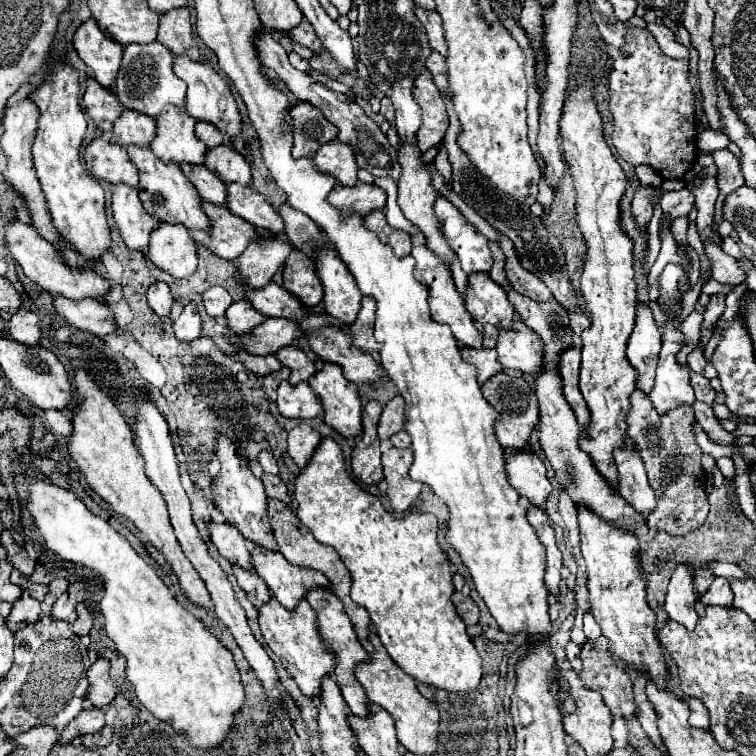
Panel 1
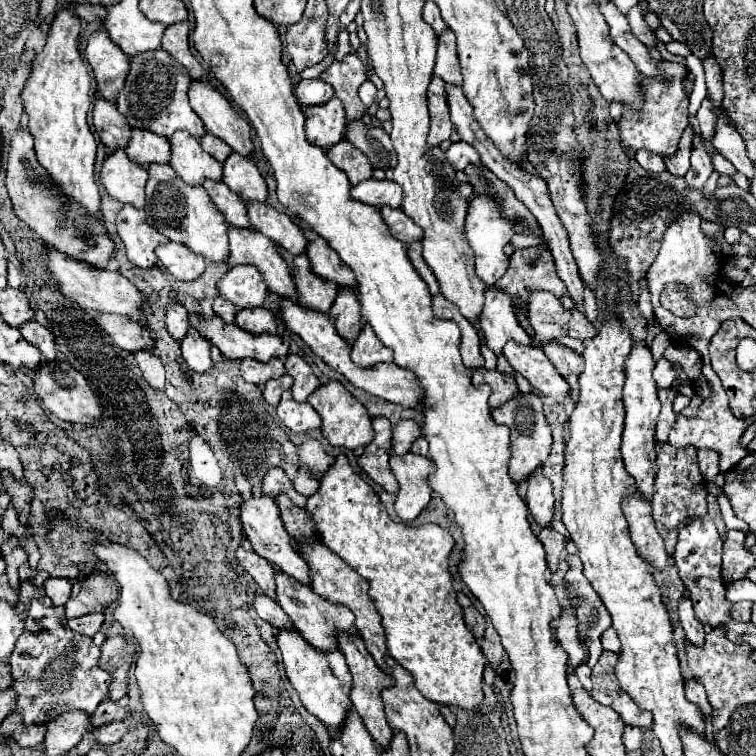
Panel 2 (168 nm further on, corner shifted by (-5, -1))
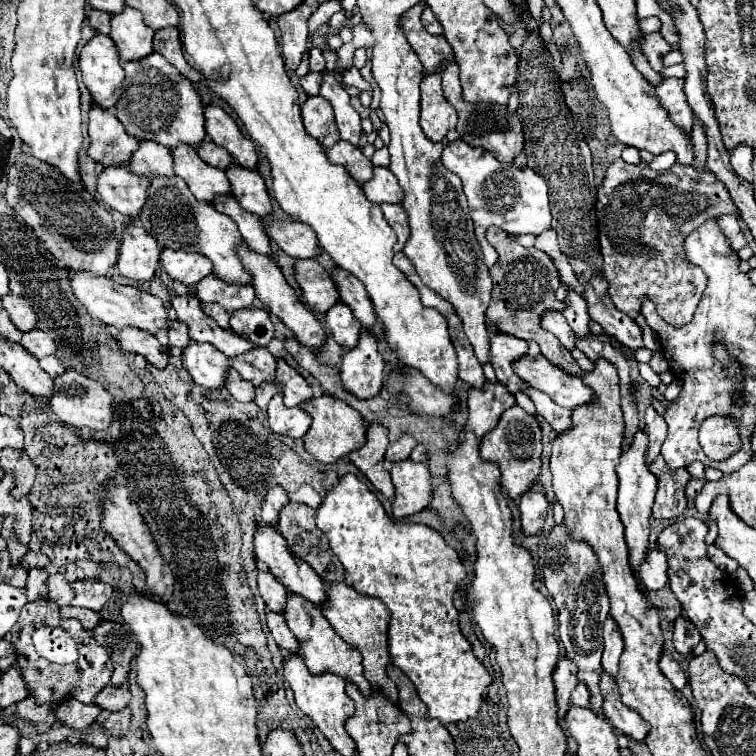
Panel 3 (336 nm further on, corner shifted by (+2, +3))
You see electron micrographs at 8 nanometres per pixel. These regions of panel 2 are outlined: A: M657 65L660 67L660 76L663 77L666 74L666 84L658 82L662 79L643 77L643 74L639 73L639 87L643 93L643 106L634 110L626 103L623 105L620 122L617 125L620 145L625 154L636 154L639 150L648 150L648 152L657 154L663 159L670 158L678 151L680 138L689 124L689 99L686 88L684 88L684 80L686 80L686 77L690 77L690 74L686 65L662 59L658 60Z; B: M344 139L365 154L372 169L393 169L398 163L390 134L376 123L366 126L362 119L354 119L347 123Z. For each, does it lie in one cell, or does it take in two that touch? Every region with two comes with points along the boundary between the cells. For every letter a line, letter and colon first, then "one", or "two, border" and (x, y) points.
A: one
B: one

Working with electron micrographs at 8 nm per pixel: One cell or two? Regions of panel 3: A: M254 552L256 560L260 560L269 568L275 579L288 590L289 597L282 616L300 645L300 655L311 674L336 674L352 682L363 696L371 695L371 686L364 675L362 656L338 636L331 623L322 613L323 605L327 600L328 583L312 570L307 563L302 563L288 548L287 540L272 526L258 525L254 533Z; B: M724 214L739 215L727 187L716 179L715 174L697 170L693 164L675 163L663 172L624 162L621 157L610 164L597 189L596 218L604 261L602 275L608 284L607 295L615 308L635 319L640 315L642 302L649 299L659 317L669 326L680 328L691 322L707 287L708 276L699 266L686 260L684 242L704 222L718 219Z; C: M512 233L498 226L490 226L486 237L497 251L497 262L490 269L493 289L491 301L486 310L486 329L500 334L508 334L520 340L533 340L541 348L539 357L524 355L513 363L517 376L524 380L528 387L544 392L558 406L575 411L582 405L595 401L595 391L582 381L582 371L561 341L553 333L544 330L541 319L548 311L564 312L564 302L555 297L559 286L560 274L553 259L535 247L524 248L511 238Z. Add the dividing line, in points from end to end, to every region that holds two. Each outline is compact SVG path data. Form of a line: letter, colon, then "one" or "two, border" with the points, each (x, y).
A: two, border (289, 593), (292, 592), (300, 595), (321, 609)
B: one
C: two, border (541, 355), (564, 371), (575, 373), (581, 377)

